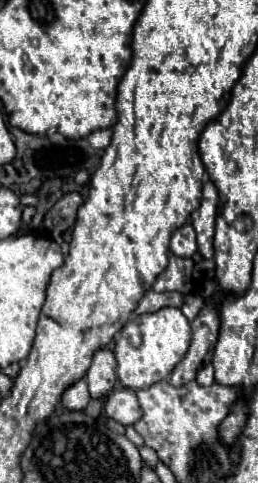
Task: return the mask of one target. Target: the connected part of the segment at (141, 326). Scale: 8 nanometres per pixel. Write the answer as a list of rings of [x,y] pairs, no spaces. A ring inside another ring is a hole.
[[[163,308],[151,314],[133,316],[115,336],[115,358],[119,382],[129,390],[143,390],[169,378],[177,362],[183,360],[191,342],[191,324],[179,308]]]

